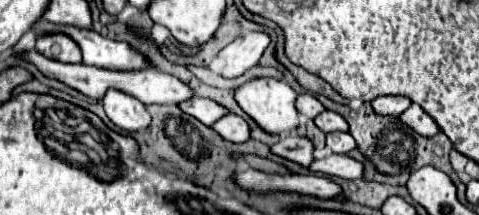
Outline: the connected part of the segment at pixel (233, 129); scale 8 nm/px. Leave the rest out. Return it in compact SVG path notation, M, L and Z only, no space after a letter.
M226 114L226 116L222 116L222 118L220 118L218 122L214 122L210 128L212 128L216 134L220 134L224 140L228 140L228 142L240 144L240 142L246 142L246 140L250 138L250 128L248 128L248 124L244 122L244 118L236 116L236 114Z

